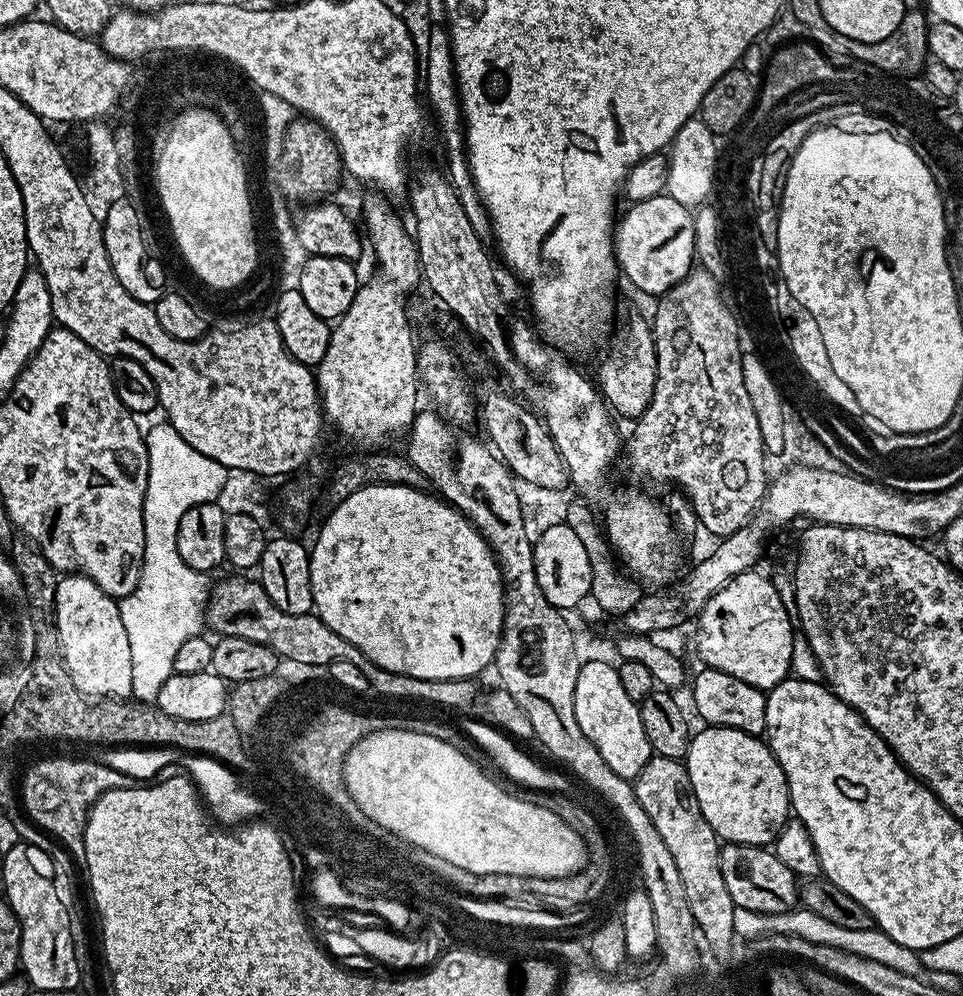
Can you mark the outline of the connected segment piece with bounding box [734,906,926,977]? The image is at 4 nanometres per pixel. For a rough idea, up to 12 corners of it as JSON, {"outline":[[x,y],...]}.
{"outline":[[803,906],[736,908],[737,937],[794,935],[923,977],[919,953],[874,926],[849,930]]}

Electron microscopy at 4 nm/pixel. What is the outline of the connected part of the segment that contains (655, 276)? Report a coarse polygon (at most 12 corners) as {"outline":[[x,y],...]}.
{"outline":[[666,194],[614,228],[616,262],[659,298],[694,267],[694,212]]}

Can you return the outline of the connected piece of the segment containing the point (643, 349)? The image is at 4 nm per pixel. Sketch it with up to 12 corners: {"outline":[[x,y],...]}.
{"outline":[[632,310],[626,333],[598,362],[609,409],[638,419],[654,392],[649,319]]}

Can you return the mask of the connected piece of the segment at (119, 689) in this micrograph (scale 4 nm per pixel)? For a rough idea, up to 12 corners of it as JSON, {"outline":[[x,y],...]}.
{"outline":[[80,573],[52,615],[71,681],[89,698],[132,693],[119,603]]}

